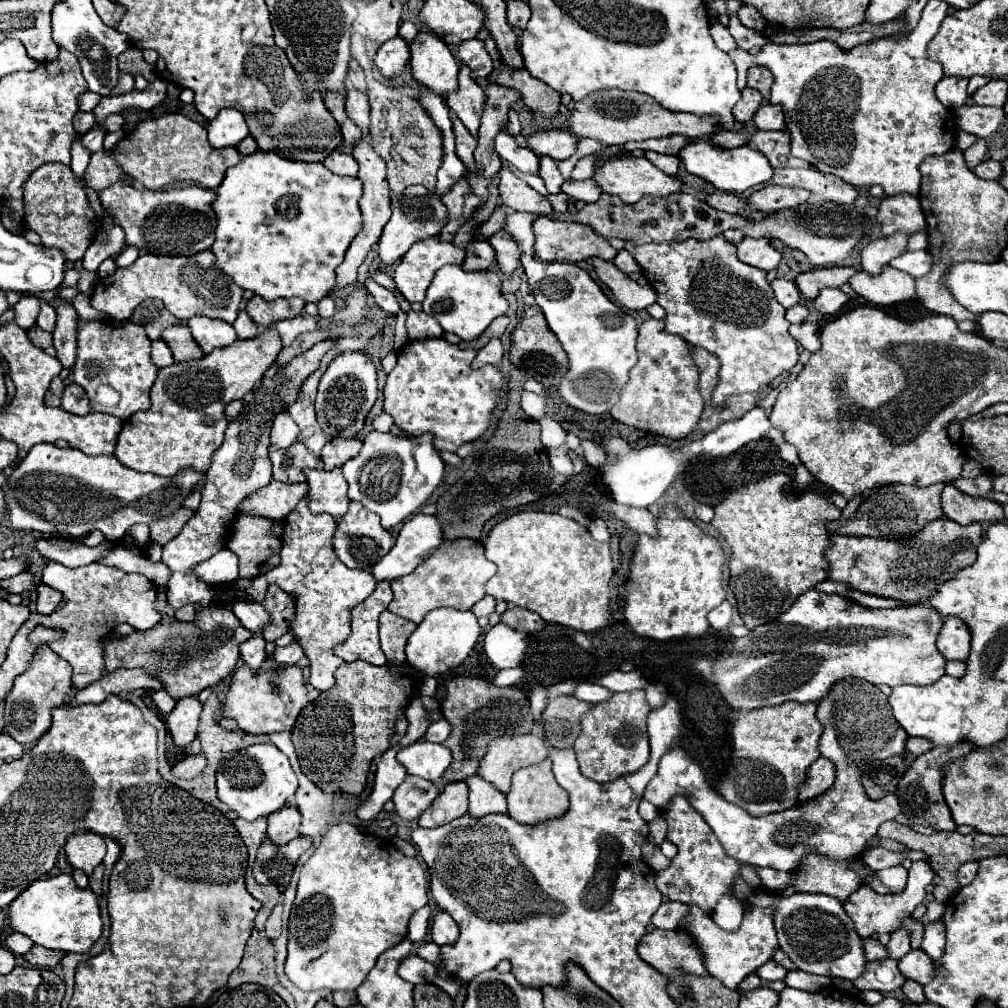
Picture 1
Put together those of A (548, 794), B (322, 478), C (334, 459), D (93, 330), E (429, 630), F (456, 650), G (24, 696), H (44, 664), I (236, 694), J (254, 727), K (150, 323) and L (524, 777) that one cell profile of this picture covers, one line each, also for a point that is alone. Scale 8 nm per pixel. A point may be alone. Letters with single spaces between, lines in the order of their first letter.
A L
B
C
D
E F
G H
I J
K

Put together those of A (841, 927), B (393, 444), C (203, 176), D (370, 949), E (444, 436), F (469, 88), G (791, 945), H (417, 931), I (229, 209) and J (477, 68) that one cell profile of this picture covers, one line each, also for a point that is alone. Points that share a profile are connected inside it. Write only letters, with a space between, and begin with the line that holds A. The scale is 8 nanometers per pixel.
A G
B
C
D
E
F
H
I
J

